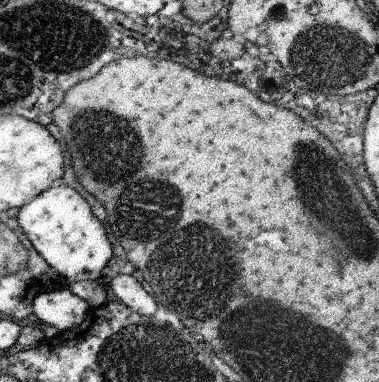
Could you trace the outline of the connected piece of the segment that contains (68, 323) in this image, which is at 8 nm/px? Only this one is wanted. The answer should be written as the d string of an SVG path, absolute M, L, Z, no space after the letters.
M68 288L37 295L33 301L33 313L41 324L55 327L60 333L72 332L85 320L90 309L87 301Z

